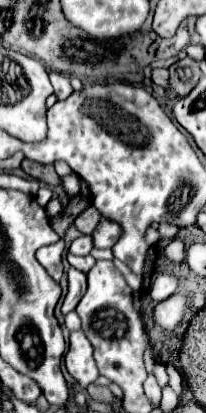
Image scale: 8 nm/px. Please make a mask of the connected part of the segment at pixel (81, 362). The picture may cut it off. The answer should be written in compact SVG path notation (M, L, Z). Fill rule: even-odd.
M81 330L71 332L65 366L67 366L67 372L79 382L83 390L101 376L93 358L93 346Z

